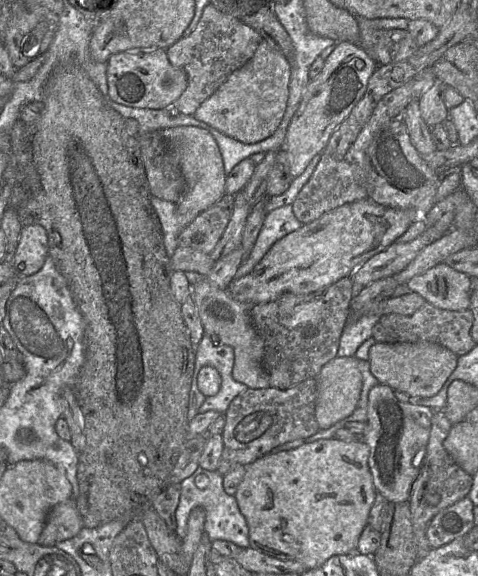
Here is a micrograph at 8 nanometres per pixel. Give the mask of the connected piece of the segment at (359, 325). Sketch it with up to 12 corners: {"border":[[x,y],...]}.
{"border":[[380,317],[350,319],[342,331],[337,356],[355,356],[372,336]]}

